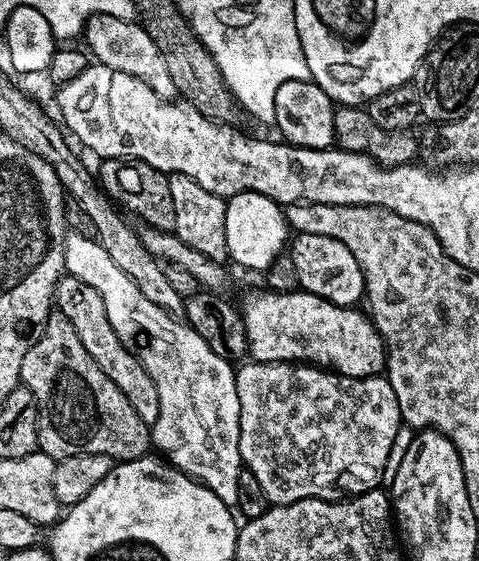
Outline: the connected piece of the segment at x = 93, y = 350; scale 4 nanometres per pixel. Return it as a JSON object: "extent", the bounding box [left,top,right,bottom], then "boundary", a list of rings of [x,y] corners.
{"extent":[54,274,160,426],"boundary":[[[69,274],[63,275],[58,281],[58,286],[54,289],[54,298],[57,311],[62,312],[64,318],[68,318],[68,322],[72,322],[76,334],[80,334],[84,350],[92,354],[96,366],[100,366],[100,370],[104,370],[104,374],[108,374],[108,378],[112,378],[112,382],[120,386],[120,394],[124,394],[124,398],[132,402],[132,410],[140,414],[144,423],[153,426],[160,414],[160,394],[156,394],[156,386],[148,370],[142,368],[138,357],[126,349],[120,338],[116,338],[116,330],[112,330],[112,322],[108,322],[104,298],[100,298],[100,294],[92,286],[88,286],[88,282],[80,282],[80,278]]]}

